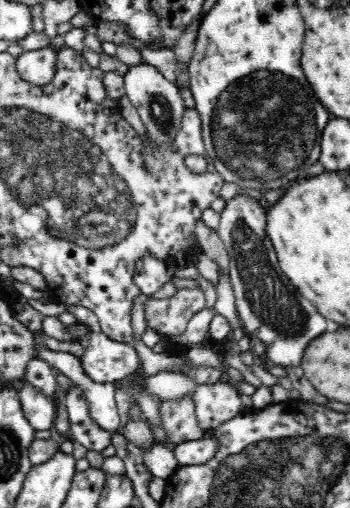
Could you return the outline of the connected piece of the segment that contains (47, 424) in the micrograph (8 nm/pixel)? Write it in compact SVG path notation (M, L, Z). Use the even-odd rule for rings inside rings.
M26 382L19 390L19 400L34 432L52 430L56 411L54 394L44 396Z

